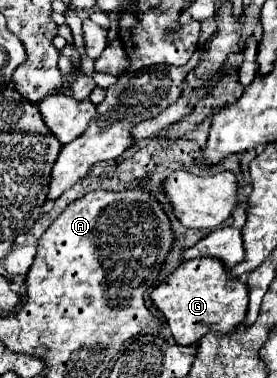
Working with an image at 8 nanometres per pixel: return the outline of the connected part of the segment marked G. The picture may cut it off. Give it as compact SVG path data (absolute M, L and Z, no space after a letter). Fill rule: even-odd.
M194 258L182 262L152 292L152 302L162 310L172 336L178 344L198 344L208 330L230 332L244 322L248 310L248 284L230 276L230 270L218 258Z

